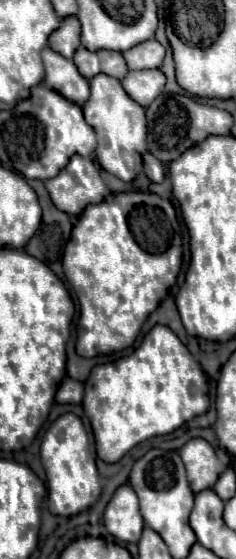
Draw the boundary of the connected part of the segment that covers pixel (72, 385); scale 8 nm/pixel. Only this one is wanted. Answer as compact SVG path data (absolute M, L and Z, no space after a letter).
M64 378L64 382L60 384L60 388L56 392L56 402L60 402L60 404L80 404L82 394L84 394L82 382L78 382L74 378Z

